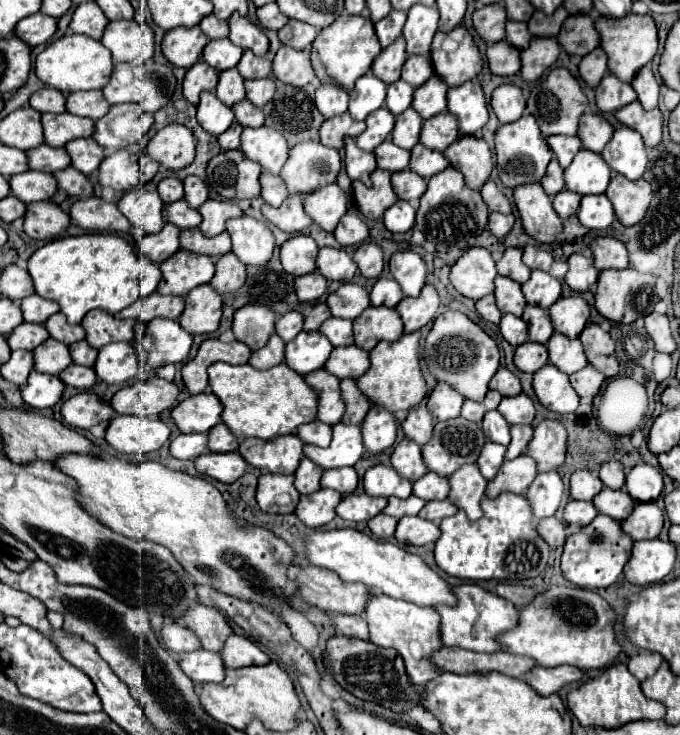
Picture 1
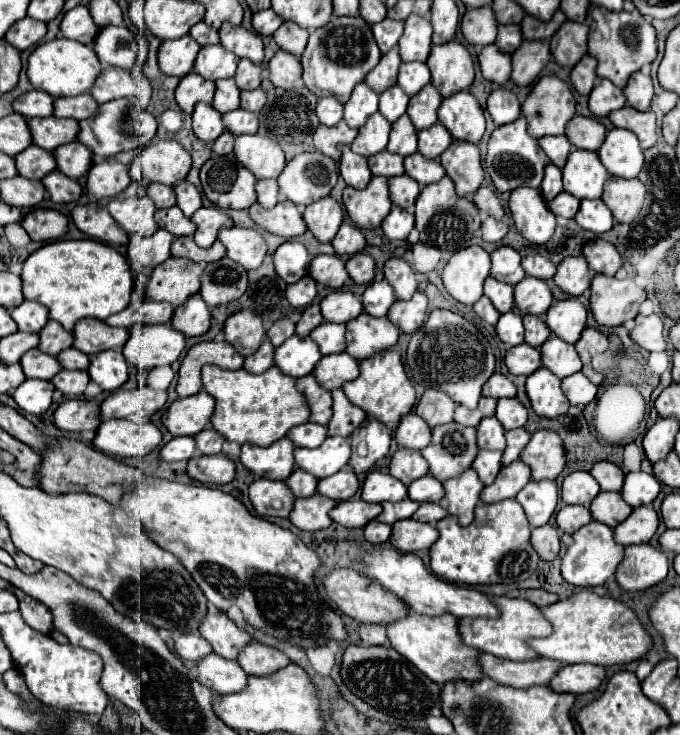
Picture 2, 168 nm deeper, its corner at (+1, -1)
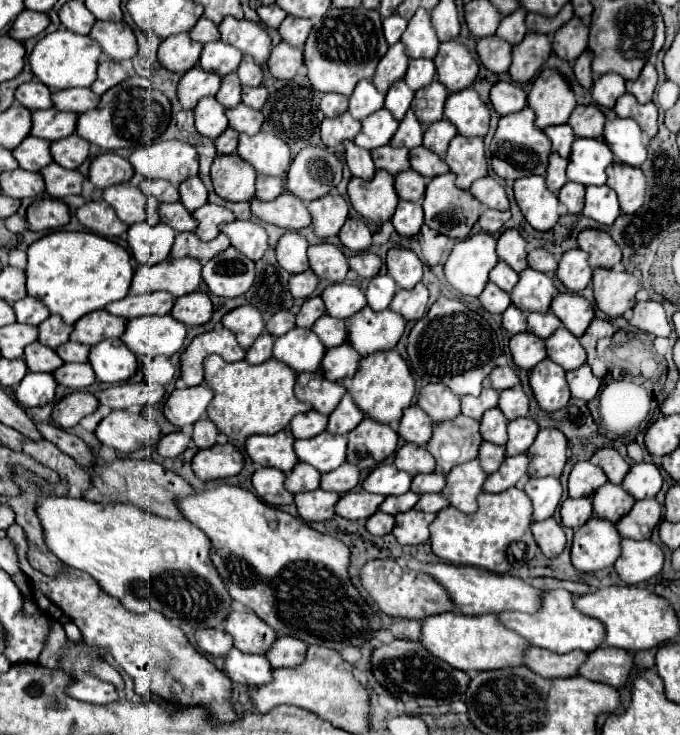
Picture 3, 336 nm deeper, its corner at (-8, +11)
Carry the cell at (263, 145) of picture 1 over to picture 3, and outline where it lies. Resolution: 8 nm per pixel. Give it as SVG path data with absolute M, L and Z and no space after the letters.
M258 132L254 136L240 134L238 156L250 162L258 174L268 176L284 176L292 162L288 144L268 132Z

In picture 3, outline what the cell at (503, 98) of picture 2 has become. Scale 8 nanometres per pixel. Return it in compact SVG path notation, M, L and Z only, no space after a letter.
M496 82L490 90L490 100L500 116L514 114L526 106L526 92L514 82Z

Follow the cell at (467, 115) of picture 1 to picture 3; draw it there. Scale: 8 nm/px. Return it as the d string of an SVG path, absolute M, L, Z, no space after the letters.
M470 86L448 96L444 118L448 118L462 136L484 138L488 132L490 108L482 102L478 92Z

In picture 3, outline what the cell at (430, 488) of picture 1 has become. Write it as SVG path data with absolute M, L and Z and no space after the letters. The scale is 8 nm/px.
M430 472L430 474L418 474L412 480L412 490L416 494L424 494L424 492L442 492L442 488L446 486L446 476L438 474L438 472Z

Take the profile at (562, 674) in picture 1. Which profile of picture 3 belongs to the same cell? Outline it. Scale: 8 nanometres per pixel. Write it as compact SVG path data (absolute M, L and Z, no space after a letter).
M600 646L594 652L588 652L588 658L578 668L578 674L594 682L620 688L624 686L630 668L632 668L632 656L628 652L620 652L620 648Z

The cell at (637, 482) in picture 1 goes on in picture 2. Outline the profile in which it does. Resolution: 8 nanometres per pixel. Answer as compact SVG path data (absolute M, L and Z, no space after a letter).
M639 470L639 472L627 474L627 480L621 488L621 494L629 506L637 508L637 506L651 504L657 498L659 490L661 490L661 484L657 482L657 478L653 474Z

